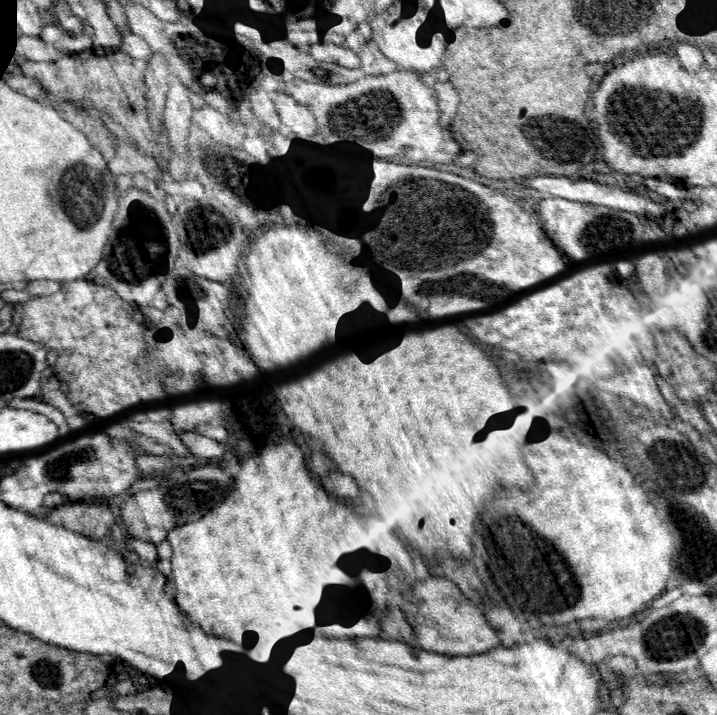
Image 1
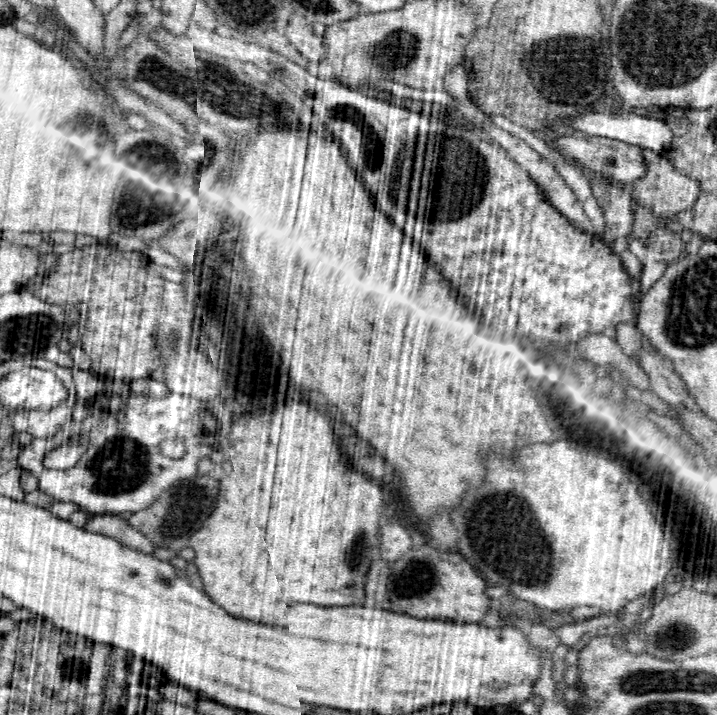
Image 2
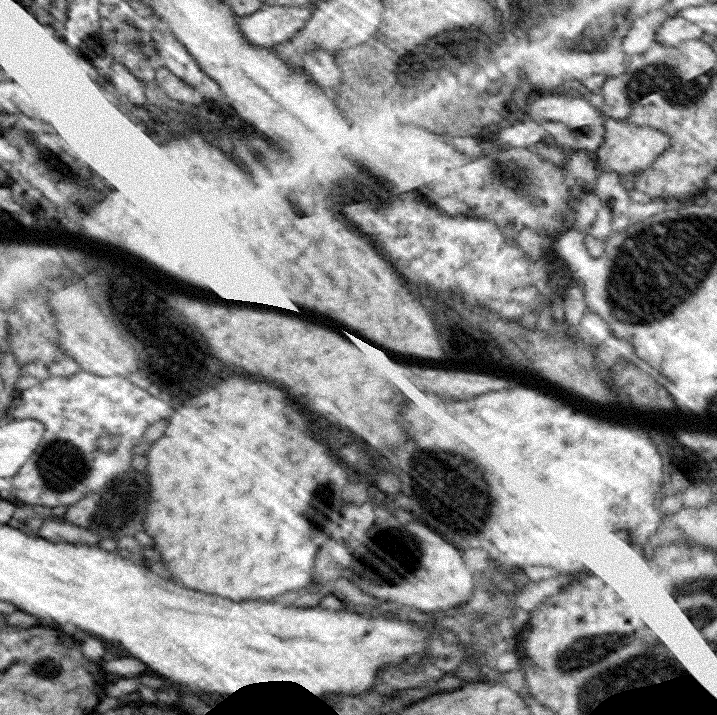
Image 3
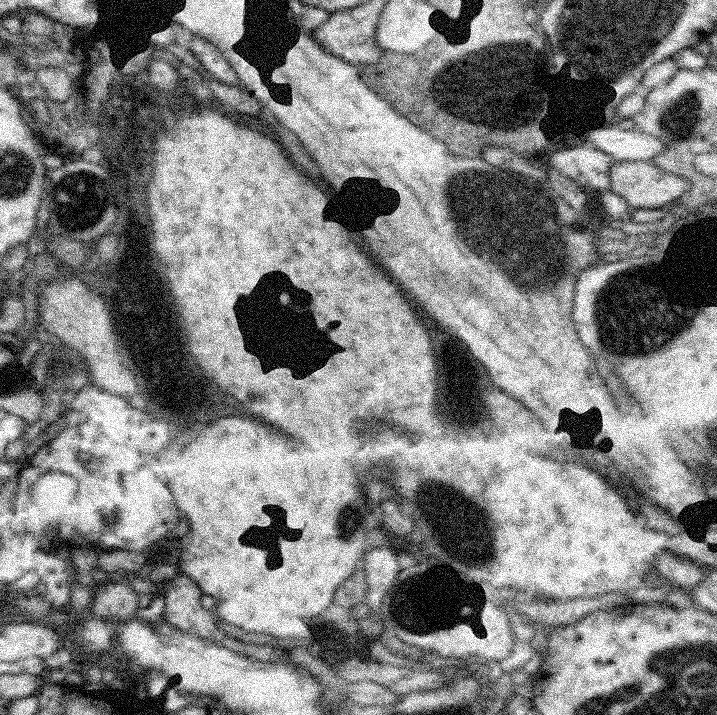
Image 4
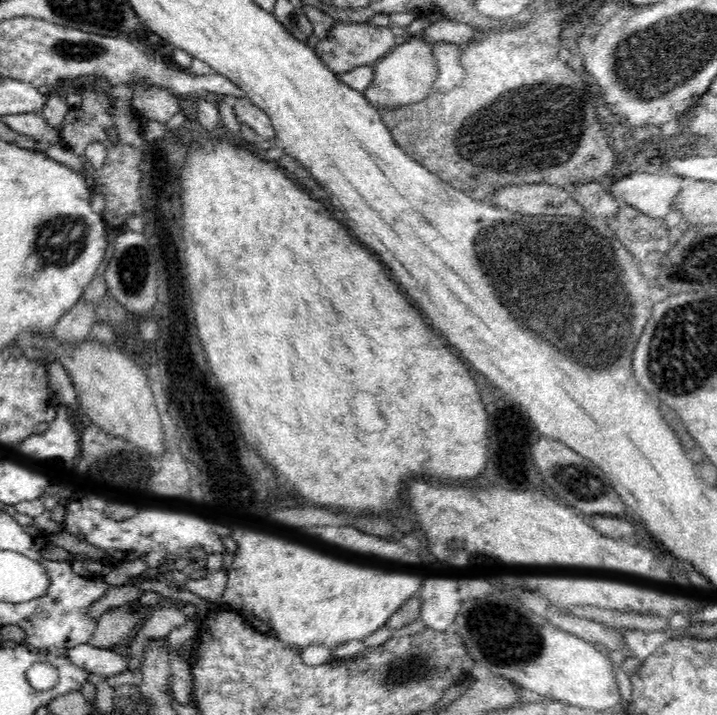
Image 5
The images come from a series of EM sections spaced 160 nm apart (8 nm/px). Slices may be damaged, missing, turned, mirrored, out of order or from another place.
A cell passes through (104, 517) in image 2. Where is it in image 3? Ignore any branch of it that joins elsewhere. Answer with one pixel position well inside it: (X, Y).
(55, 530)

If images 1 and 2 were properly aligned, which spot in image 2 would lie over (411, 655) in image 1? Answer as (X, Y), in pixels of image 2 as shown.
(386, 615)

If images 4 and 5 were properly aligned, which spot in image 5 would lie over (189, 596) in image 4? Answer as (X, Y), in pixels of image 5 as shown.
(231, 631)

